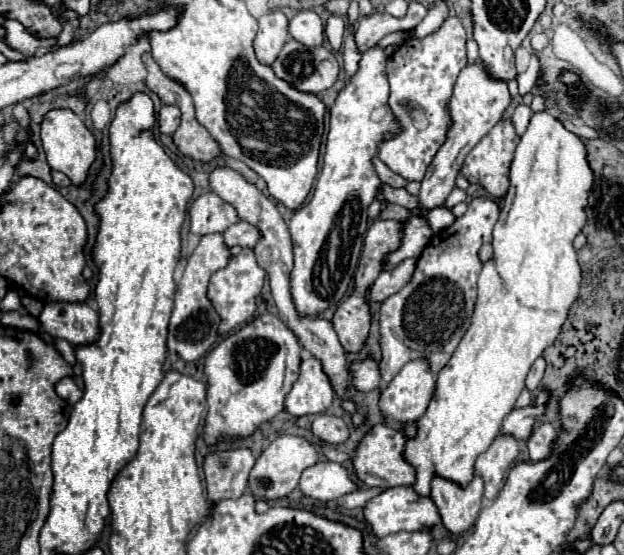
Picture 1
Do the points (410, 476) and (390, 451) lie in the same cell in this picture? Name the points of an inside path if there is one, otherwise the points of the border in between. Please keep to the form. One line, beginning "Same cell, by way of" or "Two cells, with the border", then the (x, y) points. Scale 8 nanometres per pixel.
Same cell, by way of (397, 467)

